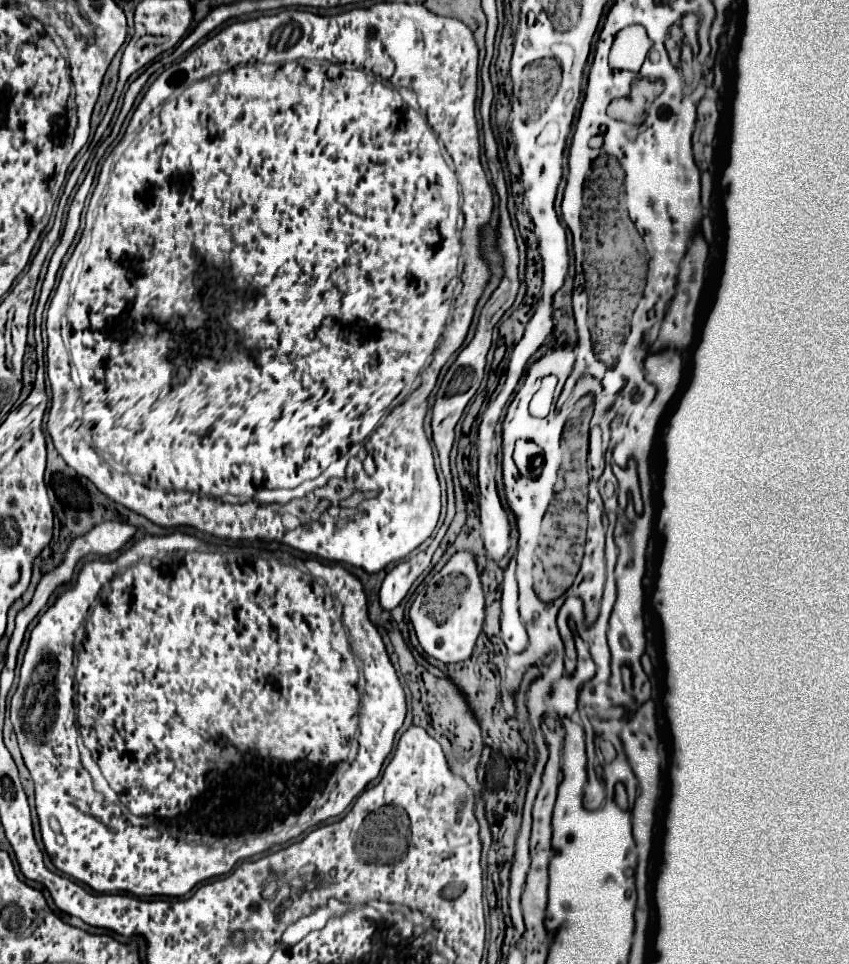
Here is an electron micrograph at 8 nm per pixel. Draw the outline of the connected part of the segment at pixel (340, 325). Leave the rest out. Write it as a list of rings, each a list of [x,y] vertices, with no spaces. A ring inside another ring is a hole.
[[[381,1],[381,3],[375,3],[375,5],[371,5],[371,7],[367,7],[367,9],[351,9],[351,11],[341,11],[341,13],[337,13],[337,15],[315,15],[315,13],[311,13],[311,11],[301,11],[301,9],[285,9],[285,11],[281,11],[281,13],[277,13],[277,15],[261,15],[261,17],[257,17],[257,19],[247,19],[247,21],[237,21],[237,23],[231,23],[231,25],[227,25],[227,27],[225,27],[225,29],[221,29],[221,31],[219,31],[219,33],[217,33],[217,35],[213,35],[213,37],[211,37],[211,39],[207,39],[207,41],[205,41],[205,43],[201,43],[201,45],[199,45],[199,47],[197,47],[197,49],[193,49],[193,51],[191,51],[191,53],[189,53],[189,55],[187,55],[187,57],[185,57],[185,59],[183,59],[183,61],[179,61],[179,63],[173,63],[173,65],[171,65],[171,67],[169,67],[169,69],[165,69],[165,71],[163,71],[163,75],[159,75],[159,77],[157,77],[157,79],[155,79],[155,83],[153,83],[153,85],[151,85],[151,87],[149,87],[149,91],[147,91],[147,95],[145,95],[145,97],[143,97],[143,101],[141,101],[141,105],[138,105],[138,107],[137,107],[137,108],[136,108],[136,110],[135,110],[135,112],[134,112],[134,114],[133,114],[133,116],[132,116],[132,119],[131,119],[131,120],[130,120],[130,122],[129,122],[129,125],[128,125],[128,127],[127,127],[127,129],[126,129],[126,132],[125,132],[125,134],[124,134],[124,136],[123,136],[123,137],[122,137],[122,139],[121,139],[121,140],[120,140],[120,142],[119,142],[119,143],[118,143],[118,144],[117,144],[117,145],[116,145],[116,146],[115,146],[115,147],[114,147],[114,149],[113,149],[113,150],[112,150],[112,152],[111,152],[111,154],[110,154],[110,155],[109,155],[109,156],[108,156],[108,157],[107,157],[107,158],[106,158],[106,159],[105,159],[105,161],[104,161],[104,162],[103,162],[103,165],[102,165],[102,168],[101,168],[101,171],[100,171],[100,174],[99,174],[99,176],[98,176],[98,183],[97,183],[97,186],[96,186],[96,188],[95,188],[95,189],[94,189],[94,191],[93,191],[93,193],[92,193],[92,196],[91,196],[91,199],[90,199],[90,204],[89,204],[89,206],[88,206],[88,210],[87,210],[87,213],[86,213],[86,223],[85,223],[85,228],[84,228],[84,230],[83,230],[83,233],[82,233],[82,235],[81,235],[81,238],[80,238],[80,241],[79,241],[79,242],[78,242],[78,244],[77,244],[77,246],[76,246],[76,247],[75,247],[75,250],[74,250],[74,252],[73,252],[73,254],[72,254],[72,256],[71,256],[71,258],[70,258],[70,260],[69,260],[69,261],[68,261],[68,263],[67,263],[67,264],[66,264],[66,266],[65,266],[65,268],[64,268],[64,270],[63,270],[63,273],[62,273],[62,276],[61,276],[61,280],[60,280],[60,283],[59,283],[59,285],[58,285],[58,287],[57,287],[57,289],[56,289],[56,292],[55,292],[55,294],[54,294],[54,297],[53,297],[53,298],[52,298],[52,300],[51,300],[51,303],[50,303],[50,306],[49,306],[49,308],[48,308],[48,311],[47,311],[47,315],[48,315],[48,316],[47,316],[47,323],[46,323],[46,324],[47,324],[47,335],[48,335],[48,345],[47,345],[47,348],[46,348],[46,363],[47,363],[47,375],[48,375],[48,378],[49,378],[49,381],[50,381],[50,382],[51,382],[51,393],[53,393],[53,405],[51,405],[51,408],[50,408],[50,413],[49,413],[49,421],[47,421],[47,431],[49,431],[49,435],[51,435],[51,439],[53,439],[53,445],[54,445],[54,446],[55,446],[55,449],[57,449],[57,451],[59,451],[59,455],[61,455],[61,457],[63,457],[63,459],[65,459],[65,463],[67,463],[67,465],[69,465],[69,467],[71,467],[71,469],[75,469],[75,471],[77,471],[77,473],[79,473],[79,475],[83,475],[83,477],[87,477],[87,479],[89,479],[89,481],[91,481],[91,483],[93,483],[93,485],[95,485],[95,487],[97,487],[97,489],[99,489],[99,491],[101,491],[101,493],[103,493],[103,495],[107,495],[107,497],[109,497],[109,499],[113,499],[113,501],[115,501],[115,503],[121,503],[121,505],[125,505],[125,507],[127,507],[127,509],[131,509],[131,511],[135,511],[135,513],[139,513],[139,515],[143,515],[143,517],[147,517],[147,519],[149,519],[149,521],[153,521],[153,523],[155,523],[155,525],[161,525],[161,527],[165,527],[165,529],[175,529],[175,527],[193,527],[193,529],[197,529],[197,531],[201,531],[201,533],[207,533],[207,535],[213,535],[213,537],[219,537],[219,539],[231,539],[231,541],[265,541],[265,543],[271,543],[271,541],[277,541],[277,543],[283,543],[283,545],[289,545],[289,547],[293,547],[293,549],[297,549],[297,551],[301,551],[301,553],[307,553],[307,555],[315,555],[315,557],[321,557],[321,559],[325,559],[325,561],[331,561],[331,563],[345,563],[345,565],[353,565],[353,567],[359,567],[359,569],[363,569],[363,571],[367,571],[367,573],[377,573],[377,571],[381,571],[381,569],[385,569],[385,567],[387,567],[387,565],[389,565],[389,563],[393,563],[393,561],[401,561],[401,559],[405,559],[405,557],[407,557],[407,555],[409,555],[409,553],[411,553],[411,551],[413,551],[413,549],[417,549],[417,547],[419,547],[419,545],[421,545],[421,543],[423,543],[423,541],[425,541],[425,539],[427,539],[427,537],[429,537],[429,535],[431,535],[431,533],[433,533],[433,529],[435,529],[435,525],[437,525],[437,519],[439,519],[439,509],[441,509],[441,489],[439,489],[439,481],[437,481],[437,473],[435,473],[435,465],[433,465],[433,449],[431,449],[431,445],[429,445],[429,441],[427,441],[427,437],[425,437],[425,431],[423,431],[423,419],[425,419],[425,413],[427,413],[427,395],[429,395],[429,391],[431,391],[431,389],[433,389],[433,385],[435,385],[435,377],[437,377],[437,373],[439,373],[439,371],[441,371],[441,367],[443,367],[443,365],[445,365],[445,361],[447,361],[447,359],[449,359],[449,355],[451,355],[451,353],[453,353],[453,351],[455,351],[455,349],[457,349],[457,347],[461,347],[461,343],[463,343],[463,339],[465,339],[465,335],[467,335],[467,329],[469,329],[469,323],[471,323],[471,317],[473,317],[473,307],[475,307],[475,303],[477,303],[477,299],[479,299],[479,295],[481,295],[481,291],[483,291],[483,287],[485,287],[485,283],[487,283],[487,279],[489,279],[489,271],[487,271],[487,265],[485,265],[485,261],[481,261],[481,255],[479,255],[479,237],[477,237],[477,235],[479,235],[479,229],[481,229],[481,227],[483,227],[483,225],[485,225],[485,223],[487,223],[487,221],[489,221],[489,217],[491,217],[491,211],[493,211],[493,193],[491,193],[491,187],[489,187],[489,183],[487,183],[487,177],[485,177],[485,171],[483,171],[483,167],[481,167],[481,161],[479,161],[479,133],[477,133],[477,125],[475,125],[475,91],[477,91],[477,57],[479,57],[479,51],[477,51],[477,45],[475,45],[475,39],[473,39],[473,33],[471,33],[471,29],[469,29],[469,27],[467,27],[467,25],[463,25],[463,23],[461,23],[461,21],[457,21],[457,19],[451,19],[451,17],[439,17],[439,15],[435,15],[435,13],[431,13],[431,11],[427,11],[427,9],[425,9],[425,7],[423,7],[423,5],[421,5],[421,3],[389,3],[389,1]],[[307,121],[311,121],[311,123],[313,123],[313,125],[317,125],[317,123],[319,123],[319,121],[321,121],[321,123],[323,123],[323,125],[329,125],[329,123],[341,123],[341,121],[343,121],[343,127],[313,127],[313,129],[311,129],[311,127],[309,127],[309,129],[307,129],[307,127],[305,127],[305,125],[307,125]],[[457,215],[459,215],[459,217],[465,217],[465,227],[463,227],[463,229],[462,229],[462,231],[461,231],[461,233],[459,233],[459,229],[457,229],[457,227],[455,227],[455,223],[457,223]],[[461,252],[462,252],[462,254],[463,254],[463,257],[465,257],[465,271],[463,271],[463,289],[461,289],[461,295],[459,295],[459,297],[457,297],[457,301],[455,301],[455,303],[453,303],[453,300],[454,300],[454,290],[455,290],[455,288],[456,288],[456,285],[457,285],[457,282],[458,282],[458,278],[459,278],[459,275],[460,275],[460,273],[459,273],[459,271],[458,271],[458,262],[459,262],[459,257],[460,257],[460,254],[461,254]],[[452,303],[453,303],[453,321],[451,321],[451,323],[447,323],[447,315],[449,315],[449,309],[451,309],[451,304],[452,304]],[[431,353],[433,353],[433,361],[431,361],[431,365],[429,365],[429,367],[427,367],[427,371],[425,371],[425,373],[423,373],[423,381],[421,381],[421,385],[419,385],[419,387],[417,387],[417,389],[415,389],[415,391],[413,391],[413,381],[415,381],[415,377],[417,377],[417,375],[419,375],[419,371],[421,371],[421,369],[423,369],[423,365],[425,365],[425,363],[427,363],[427,359],[429,359],[429,357],[431,357]],[[71,367],[75,367],[75,369],[77,369],[77,373],[79,373],[79,385],[77,385],[77,383],[75,383],[75,381],[73,381],[73,375],[71,375]],[[381,419],[385,419],[385,423],[383,423],[383,425],[379,425],[379,421],[381,421]],[[367,437],[369,437],[369,447],[371,447],[371,449],[375,449],[375,453],[373,453],[373,459],[375,459],[375,465],[376,465],[376,472],[375,472],[375,473],[374,473],[374,474],[373,474],[373,475],[372,475],[372,476],[369,476],[369,475],[367,475],[367,474],[366,474],[366,473],[365,473],[365,472],[364,472],[364,470],[363,470],[363,467],[362,467],[362,463],[361,463],[361,461],[353,461],[353,460],[354,460],[354,459],[351,459],[351,460],[350,460],[350,461],[349,461],[349,459],[350,459],[350,457],[351,457],[351,456],[352,456],[352,454],[351,454],[351,453],[350,453],[350,452],[349,452],[349,453],[347,453],[347,454],[346,454],[346,455],[344,455],[344,456],[340,456],[340,457],[339,457],[339,455],[341,455],[341,451],[343,451],[343,449],[347,449],[347,447],[349,447],[349,445],[353,445],[353,443],[359,443],[359,441],[363,441],[363,439],[367,439]],[[327,481],[328,481],[328,483],[327,483],[327,485],[326,485],[326,488],[332,488],[332,490],[331,490],[331,491],[332,491],[332,492],[331,492],[331,491],[330,491],[330,490],[329,490],[329,492],[330,492],[330,493],[327,493],[327,492],[326,492],[326,494],[325,494],[325,498],[339,498],[339,496],[340,496],[340,497],[341,497],[341,498],[340,498],[340,499],[341,499],[341,500],[342,500],[342,499],[343,499],[343,498],[347,498],[347,497],[348,497],[348,495],[346,495],[346,493],[347,493],[347,494],[348,494],[348,493],[349,493],[349,494],[350,494],[350,493],[353,493],[353,491],[355,491],[355,489],[357,489],[357,491],[375,491],[375,497],[374,497],[374,498],[372,498],[372,499],[367,499],[367,500],[365,500],[365,501],[364,501],[364,505],[363,505],[363,503],[359,503],[359,507],[355,507],[355,509],[342,509],[342,510],[341,510],[341,512],[340,512],[340,514],[339,514],[339,517],[336,517],[336,518],[333,518],[333,520],[332,520],[332,518],[328,518],[328,517],[325,517],[325,513],[321,513],[321,515],[319,515],[319,519],[317,519],[317,521],[313,521],[313,523],[311,523],[311,525],[309,525],[309,528],[308,528],[308,526],[300,526],[300,527],[297,527],[297,529],[293,529],[293,531],[287,531],[287,529],[285,529],[285,527],[283,527],[283,523],[281,523],[281,513],[283,513],[283,507],[281,507],[281,505],[275,505],[275,503],[273,503],[273,505],[264,505],[264,504],[267,504],[267,503],[269,503],[269,502],[275,502],[275,501],[273,501],[273,497],[270,497],[270,496],[271,496],[271,492],[270,492],[270,490],[268,490],[268,489],[267,489],[267,488],[265,488],[265,487],[275,487],[275,489],[277,489],[277,487],[296,487],[296,488],[295,488],[295,490],[293,490],[293,493],[292,493],[292,490],[287,490],[287,495],[286,495],[286,496],[287,496],[287,501],[289,501],[289,500],[290,500],[290,499],[293,499],[293,498],[301,498],[301,497],[302,497],[302,496],[305,496],[305,495],[306,495],[306,494],[307,494],[307,493],[308,493],[308,492],[310,492],[310,491],[312,491],[312,490],[314,490],[314,489],[315,489],[315,488],[317,488],[317,487],[321,487],[321,486],[324,486],[324,485],[325,485],[325,484],[326,484],[326,483],[325,483],[325,482],[327,482]],[[223,495],[243,495],[243,497],[249,497],[249,501],[247,501],[247,503],[243,503],[243,505],[231,505],[231,503],[225,503],[225,501],[221,501],[221,497],[223,497]],[[347,517],[352,517],[352,518],[353,518],[353,519],[352,519],[352,521],[350,521],[350,522],[349,522],[349,523],[347,523],[347,524],[346,524],[346,525],[345,525],[345,526],[344,526],[344,527],[343,527],[343,528],[341,528],[341,529],[336,529],[336,524],[337,524],[337,522],[338,522],[338,520],[339,520],[339,519],[345,519],[345,518],[347,518]]]

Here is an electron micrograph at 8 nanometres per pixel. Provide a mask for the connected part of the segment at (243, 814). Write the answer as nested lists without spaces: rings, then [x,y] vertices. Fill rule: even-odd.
[[[180,531],[164,536],[145,536],[138,540],[129,551],[125,551],[121,557],[117,557],[117,561],[85,563],[75,587],[67,589],[31,631],[27,653],[25,653],[19,673],[21,673],[19,685],[11,697],[11,723],[13,723],[21,755],[25,759],[25,765],[35,783],[35,803],[37,803],[37,815],[39,815],[39,823],[41,823],[41,837],[43,837],[45,851],[51,857],[51,863],[61,873],[89,885],[97,893],[123,891],[123,893],[133,893],[137,897],[153,897],[153,895],[183,897],[197,883],[201,883],[205,879],[227,875],[239,861],[243,861],[255,853],[267,851],[277,843],[293,839],[307,827],[313,827],[313,825],[345,811],[345,807],[367,787],[367,783],[379,775],[385,757],[393,749],[395,733],[403,725],[405,711],[407,711],[405,691],[387,657],[379,631],[367,617],[367,599],[365,599],[363,587],[357,577],[347,573],[341,565],[329,567],[319,561],[299,561],[299,559],[291,557],[289,553],[263,551],[263,549],[255,549],[253,545],[213,547],[213,545],[207,545],[198,538]],[[333,599],[339,599],[343,605],[341,621],[337,619]],[[343,625],[349,629],[349,637],[347,637]],[[355,659],[359,659],[363,663],[363,677],[365,677],[365,693],[361,697],[361,703],[359,703],[359,695],[355,691],[355,685],[359,681],[359,669],[357,669]],[[357,727],[359,727],[359,737],[357,737],[359,751],[357,751],[355,761],[349,765],[349,769],[341,777],[341,781],[337,781],[337,789],[329,793],[327,801],[315,809],[313,817],[307,823],[293,825],[285,835],[285,831],[281,831],[281,825],[285,825],[285,821],[289,817],[299,815],[299,811],[305,805],[309,805],[309,801],[317,793],[321,793],[325,789],[323,785],[325,785],[327,777],[319,775],[319,771],[313,771],[313,769],[335,769],[335,765],[347,757],[347,749],[349,749],[347,741],[355,735]],[[79,735],[85,743],[85,747],[91,751],[93,759],[97,761],[102,775],[105,775],[105,779],[117,793],[116,800],[112,800],[112,803],[107,803],[103,793],[93,787],[93,779],[91,779],[89,771],[85,771],[85,767],[81,765],[79,745],[77,747]],[[159,825],[167,825],[169,833],[161,831]],[[249,835],[263,835],[263,841],[249,841],[238,848],[238,837],[249,837]]]

